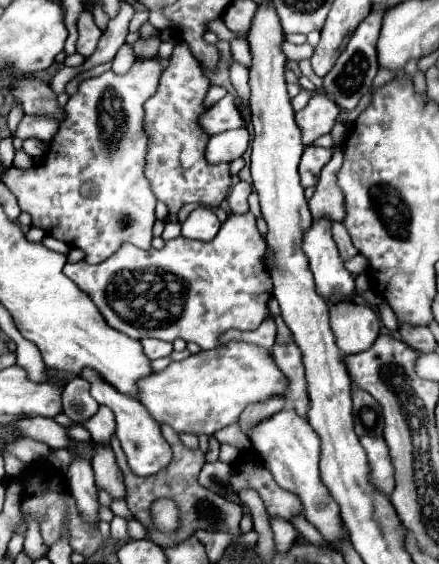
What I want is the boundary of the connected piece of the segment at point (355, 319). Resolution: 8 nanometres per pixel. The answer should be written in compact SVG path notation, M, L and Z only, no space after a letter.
M333 304L331 306L331 330L337 346L343 354L359 354L373 346L379 336L379 316L369 306L359 304Z

